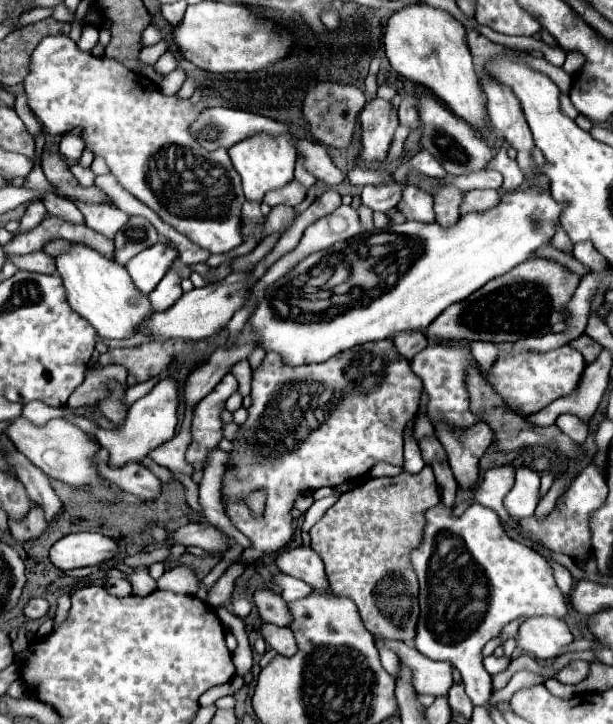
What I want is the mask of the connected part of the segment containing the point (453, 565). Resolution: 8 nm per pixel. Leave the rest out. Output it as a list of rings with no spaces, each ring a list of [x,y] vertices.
[[[438,503],[428,509],[426,525],[422,533],[422,545],[410,553],[412,567],[420,583],[420,619],[416,629],[416,649],[434,661],[450,661],[462,673],[466,685],[466,695],[472,699],[474,707],[486,705],[492,693],[492,677],[482,667],[484,645],[498,637],[502,627],[518,617],[532,615],[552,615],[562,619],[568,613],[566,601],[552,577],[552,567],[548,561],[536,553],[524,541],[514,541],[502,529],[498,515],[478,503],[470,505],[464,515],[454,517],[450,507]]]

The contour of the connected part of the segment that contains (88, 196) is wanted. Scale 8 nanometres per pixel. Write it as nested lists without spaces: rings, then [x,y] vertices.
[[[42,153],[42,171],[44,171],[46,179],[52,183],[54,193],[56,193],[58,197],[64,197],[64,199],[70,199],[70,201],[78,199],[78,201],[84,201],[84,203],[106,203],[106,205],[116,207],[116,205],[112,203],[112,199],[110,199],[104,191],[100,191],[98,187],[88,187],[88,189],[82,187],[82,185],[76,181],[76,177],[70,173],[68,163],[66,163],[60,155],[54,155],[54,153]]]

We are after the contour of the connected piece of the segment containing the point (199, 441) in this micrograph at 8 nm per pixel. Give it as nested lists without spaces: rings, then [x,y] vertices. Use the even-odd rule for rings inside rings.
[[[227,373],[218,387],[206,395],[194,411],[192,421],[192,445],[186,451],[186,459],[192,467],[202,469],[206,463],[208,453],[218,445],[222,439],[222,419],[220,411],[224,409],[226,399],[238,391],[238,381],[233,374]],[[220,387],[220,389],[218,389]]]

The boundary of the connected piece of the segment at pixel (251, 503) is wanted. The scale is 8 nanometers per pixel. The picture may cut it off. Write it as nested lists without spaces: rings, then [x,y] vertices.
[[[256,491],[256,493],[252,493],[252,495],[246,499],[246,503],[248,503],[248,507],[254,511],[254,515],[258,515],[258,513],[262,511],[264,501],[266,501],[266,493],[262,493],[262,491]]]

